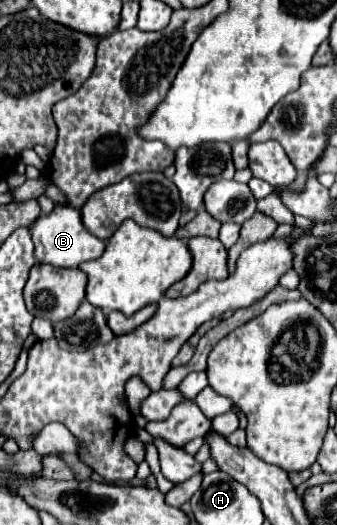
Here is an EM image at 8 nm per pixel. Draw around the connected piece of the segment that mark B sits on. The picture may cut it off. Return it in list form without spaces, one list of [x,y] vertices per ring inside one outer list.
[[[56,205],[50,215],[42,215],[32,225],[32,241],[34,241],[34,255],[38,263],[50,263],[54,267],[78,267],[84,261],[96,259],[104,253],[104,241],[96,239],[92,233],[86,231],[82,223],[82,213],[74,207]]]

